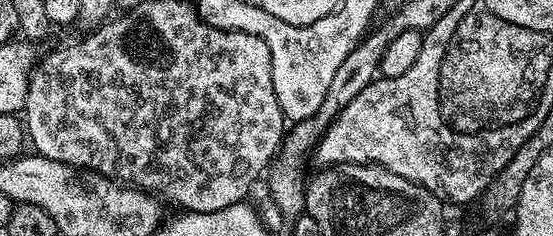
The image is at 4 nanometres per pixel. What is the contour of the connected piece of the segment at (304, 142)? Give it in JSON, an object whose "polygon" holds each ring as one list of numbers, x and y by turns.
{"polygon":[[372,29,363,41,359,42,357,48,345,56,345,61,337,68,329,89,325,92,325,99,314,113,313,117,294,123,284,135,283,141,276,153,274,160,270,163,265,178,269,186,269,192,278,210,289,220,300,217,306,211,306,185,303,179,303,166,310,154,314,151,316,143,320,141,324,132,332,125,335,118,344,110,353,97,361,92,369,83,376,81,378,77,379,64,383,59,385,50,391,44,391,40,383,38,380,30]]}

